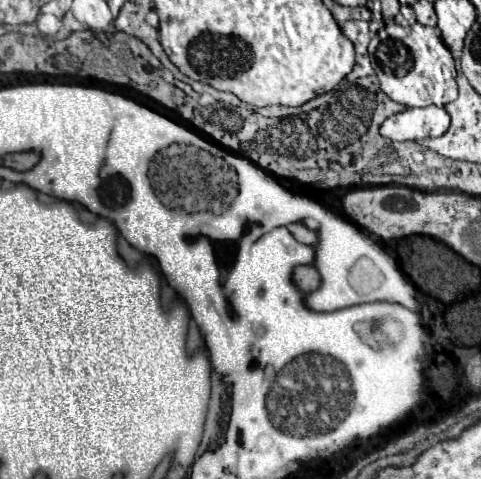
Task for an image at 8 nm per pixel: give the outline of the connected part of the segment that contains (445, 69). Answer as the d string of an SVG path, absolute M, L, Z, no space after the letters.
M388 21L378 37L380 43L372 57L372 67L380 79L382 91L392 101L406 107L442 107L458 97L454 59L444 41L440 41L436 27L426 27L420 23L402 27Z

